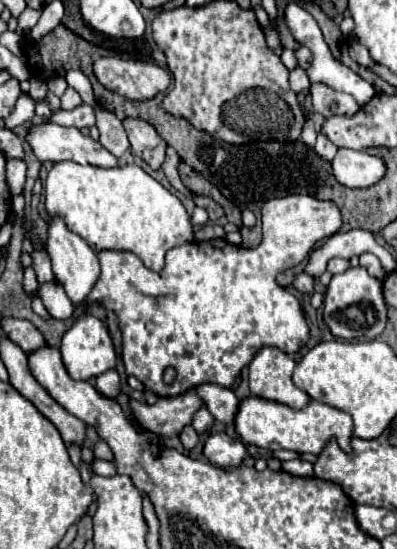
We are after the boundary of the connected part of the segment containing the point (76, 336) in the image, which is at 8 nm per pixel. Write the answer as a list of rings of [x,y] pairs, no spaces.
[[[90,314],[78,318],[74,322],[74,326],[64,334],[60,352],[62,352],[62,360],[64,360],[66,370],[74,380],[96,378],[98,374],[102,374],[102,372],[106,372],[106,370],[116,366],[116,352],[114,352],[110,330],[100,318],[90,316]]]

